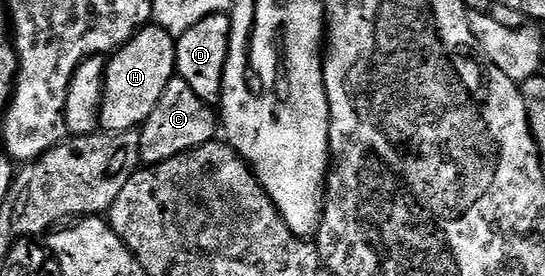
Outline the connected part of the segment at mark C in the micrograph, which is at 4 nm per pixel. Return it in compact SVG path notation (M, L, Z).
M177 76L170 80L170 84L166 84L166 92L162 92L154 112L150 112L139 131L141 163L145 167L159 166L161 162L170 160L182 152L190 152L213 141L218 134L218 114L191 90L186 80Z

